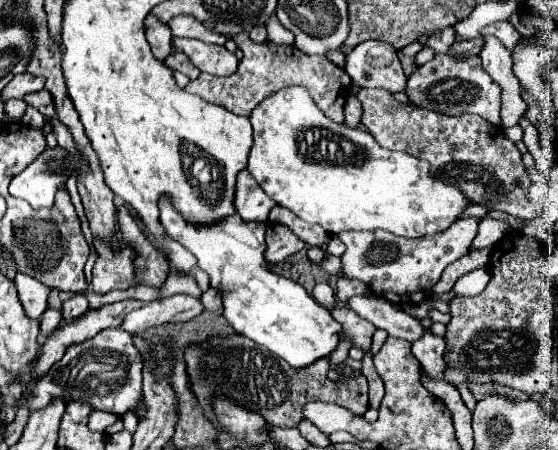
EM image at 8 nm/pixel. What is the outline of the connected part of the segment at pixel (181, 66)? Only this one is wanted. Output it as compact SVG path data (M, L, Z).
M171 51L169 57L165 59L165 63L167 63L171 69L175 69L175 71L185 73L189 79L197 79L197 75L201 73L201 71L189 61L189 57L187 57L185 53L181 53L181 51Z

